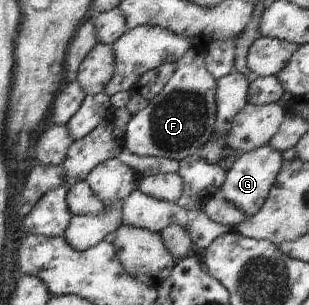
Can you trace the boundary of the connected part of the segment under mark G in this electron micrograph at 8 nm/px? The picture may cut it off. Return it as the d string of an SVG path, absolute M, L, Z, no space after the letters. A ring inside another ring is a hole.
M268 144L254 151L243 152L236 157L231 169L226 172L226 179L222 184L219 195L222 199L226 199L228 203L232 203L236 209L240 208L244 215L248 215L248 217L257 215L259 208L266 201L276 177L278 177L278 172L282 169L283 161L282 152L272 149Z

